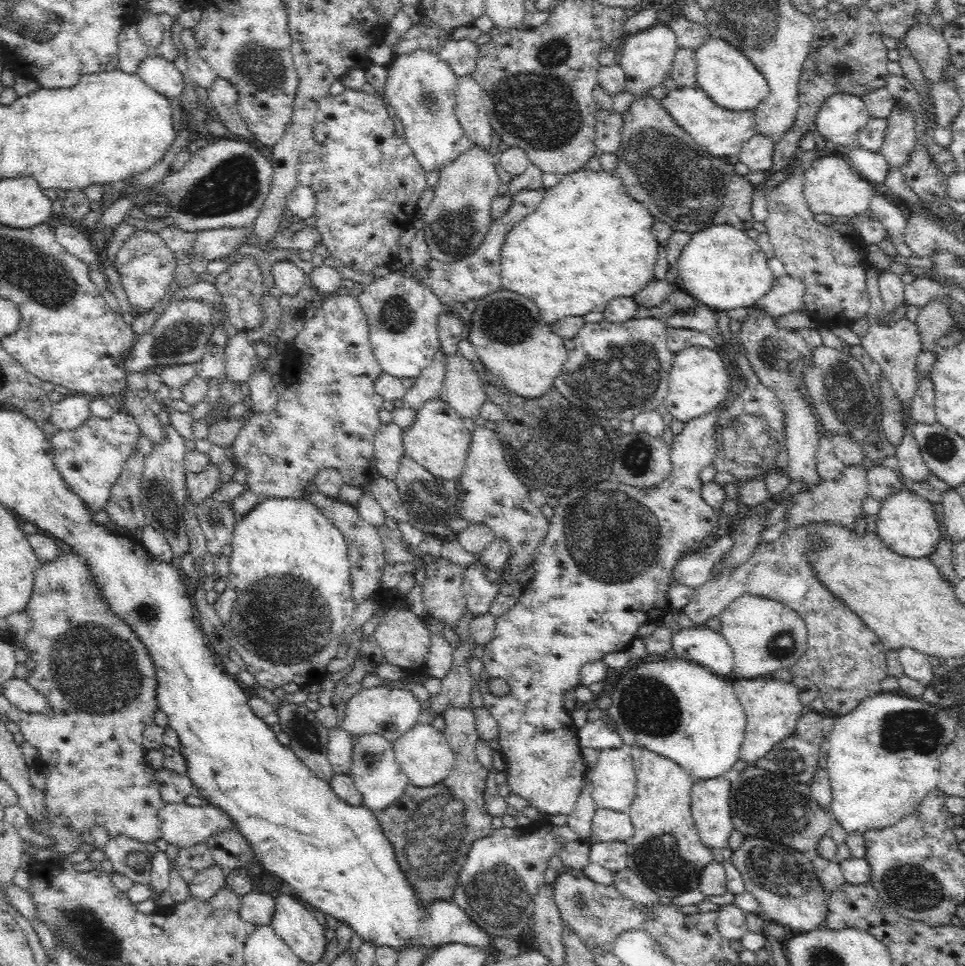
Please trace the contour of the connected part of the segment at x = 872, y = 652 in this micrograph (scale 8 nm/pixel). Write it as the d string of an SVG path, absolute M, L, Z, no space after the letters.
M807 524L794 529L787 528L776 541L760 542L752 556L742 566L728 573L724 569L717 575L711 575L702 586L695 588L694 596L682 609L682 612L692 622L706 623L708 618L718 616L729 604L744 595L764 597L790 607L804 621L807 638L806 652L788 670L792 677L800 676L814 682L819 690L819 698L825 705L826 713L840 717L852 712L860 701L882 692L881 682L889 675L886 668L887 648L882 644L880 637L870 630L860 616L852 612L845 602L834 596L816 576L811 560L809 560L809 552L812 547L825 549L828 545L823 538L819 538L815 532L811 532Z

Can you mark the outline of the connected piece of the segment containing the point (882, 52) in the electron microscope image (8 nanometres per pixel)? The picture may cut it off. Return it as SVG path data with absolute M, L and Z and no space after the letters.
M846 6L836 13L829 13L824 20L815 20L813 36L808 56L800 70L798 87L797 117L792 131L775 142L773 150L773 166L770 173L784 170L792 154L798 152L798 140L804 134L815 134L814 120L825 99L834 93L859 96L868 94L877 88L884 87L886 75L889 73L886 64L888 49L882 43L882 30L879 18L867 6Z

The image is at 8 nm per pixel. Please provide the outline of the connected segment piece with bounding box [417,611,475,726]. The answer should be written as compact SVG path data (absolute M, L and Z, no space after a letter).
M468 611L459 620L455 633L460 636L462 645L453 651L453 665L444 678L441 678L441 689L436 695L430 696L428 702L422 702L418 724L433 726L434 719L444 716L450 708L471 708L472 687L475 677L466 667L472 647L468 644L469 622L473 619Z

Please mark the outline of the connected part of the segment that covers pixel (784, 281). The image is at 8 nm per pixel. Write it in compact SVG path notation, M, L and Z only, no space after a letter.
M786 274L773 280L770 291L762 296L753 308L768 313L772 318L794 310L802 311L804 290L804 284L800 280Z

